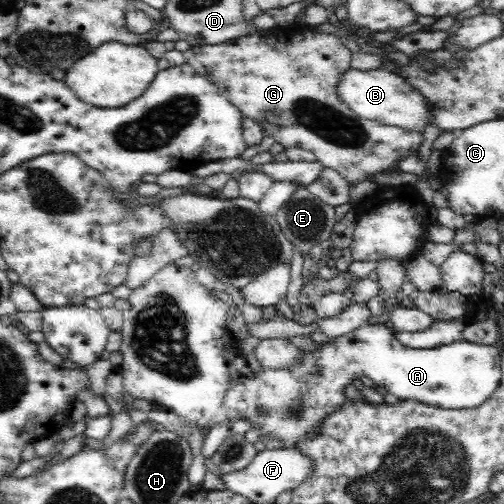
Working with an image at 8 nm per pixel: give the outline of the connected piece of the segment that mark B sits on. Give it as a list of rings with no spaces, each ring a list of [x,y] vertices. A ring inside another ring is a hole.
[[[350,68],[338,84],[340,100],[346,102],[358,116],[366,120],[379,122],[386,126],[396,126],[404,132],[422,134],[425,128],[432,126],[434,113],[432,105],[420,90],[408,83],[402,75],[390,69],[356,70]]]

